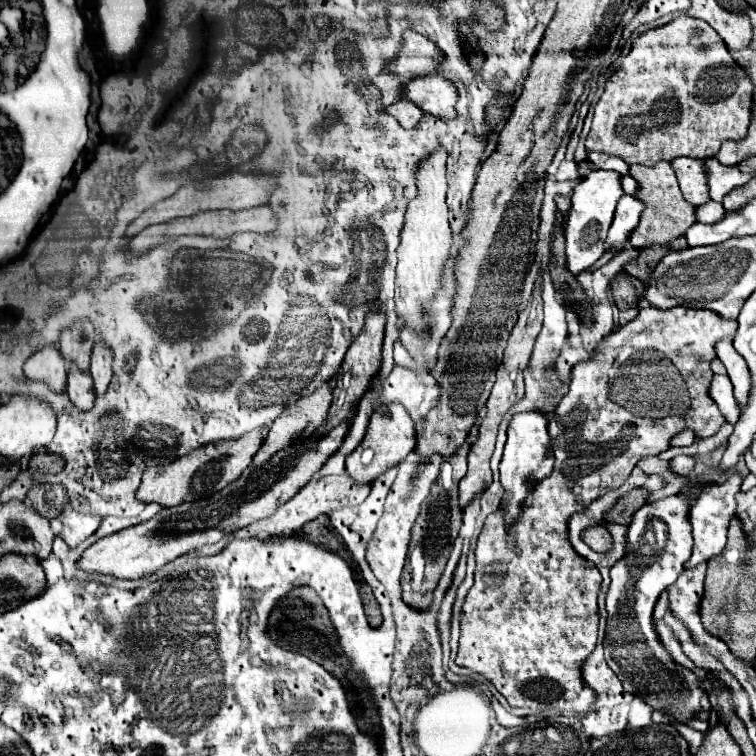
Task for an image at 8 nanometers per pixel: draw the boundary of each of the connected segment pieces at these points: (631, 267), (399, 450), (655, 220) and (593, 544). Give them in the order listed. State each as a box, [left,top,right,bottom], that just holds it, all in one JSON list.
[[624,244,688,282],[346,404,416,484],[630,160,696,248],[584,526,612,552]]

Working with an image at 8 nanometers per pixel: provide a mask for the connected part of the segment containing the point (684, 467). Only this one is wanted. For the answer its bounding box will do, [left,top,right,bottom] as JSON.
[670,456,694,476]

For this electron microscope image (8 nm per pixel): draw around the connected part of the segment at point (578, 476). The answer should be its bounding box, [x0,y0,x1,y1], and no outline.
[456,308,736,712]

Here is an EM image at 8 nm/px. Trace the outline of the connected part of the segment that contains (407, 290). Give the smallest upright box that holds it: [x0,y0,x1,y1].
[396,148,452,340]

